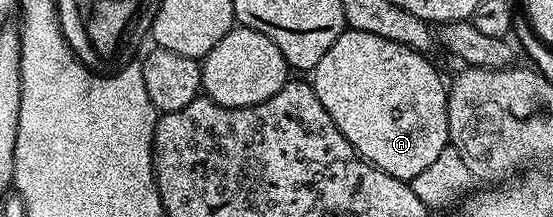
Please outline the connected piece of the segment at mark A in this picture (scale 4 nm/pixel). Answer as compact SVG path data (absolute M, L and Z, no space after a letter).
M347 28L335 44L323 52L323 60L319 60L311 72L315 96L319 96L323 108L327 108L331 120L335 120L335 128L347 136L359 157L391 176L406 180L430 167L438 159L439 152L449 144L447 82L425 58L428 57L422 51L407 48L395 40L383 40L383 36L375 36L375 32Z

